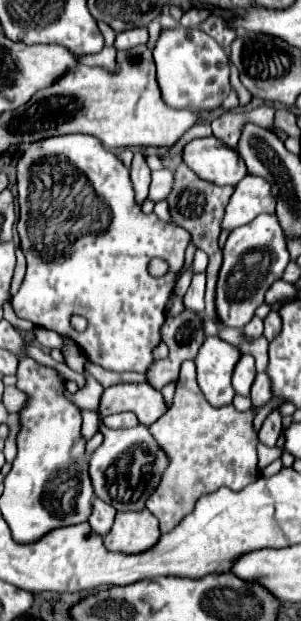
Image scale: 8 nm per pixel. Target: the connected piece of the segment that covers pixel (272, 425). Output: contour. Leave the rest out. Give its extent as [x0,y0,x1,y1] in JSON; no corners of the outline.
[260,411,282,447]

